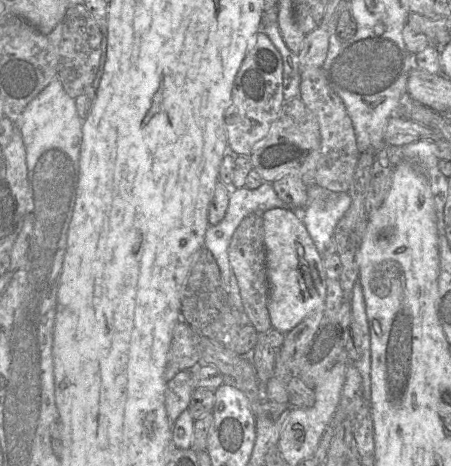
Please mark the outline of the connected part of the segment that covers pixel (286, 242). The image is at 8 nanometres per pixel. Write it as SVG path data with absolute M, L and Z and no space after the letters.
M274 208L262 214L263 242L265 249L266 274L269 284L268 311L273 329L286 334L304 318L324 307L326 297L326 275L322 257L299 217L304 209Z

